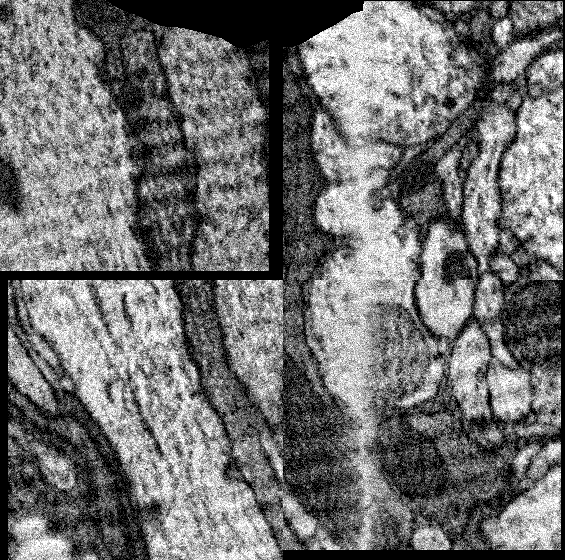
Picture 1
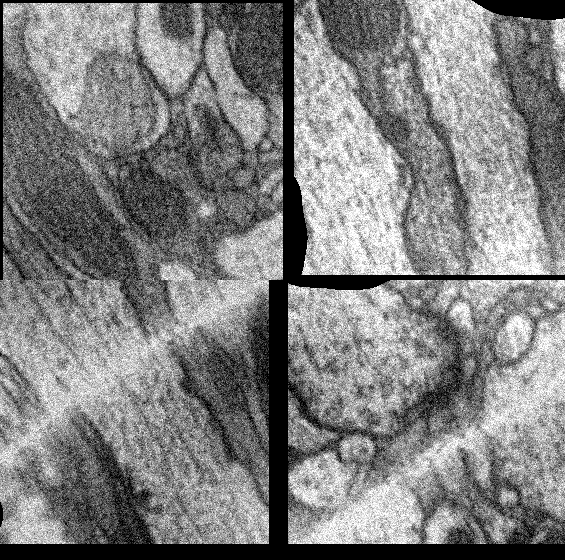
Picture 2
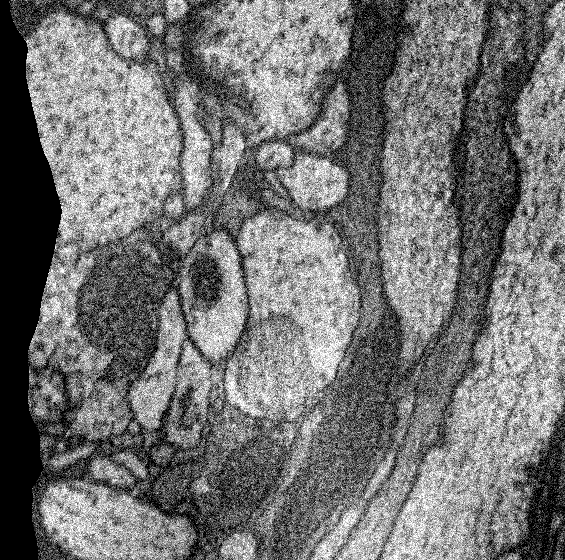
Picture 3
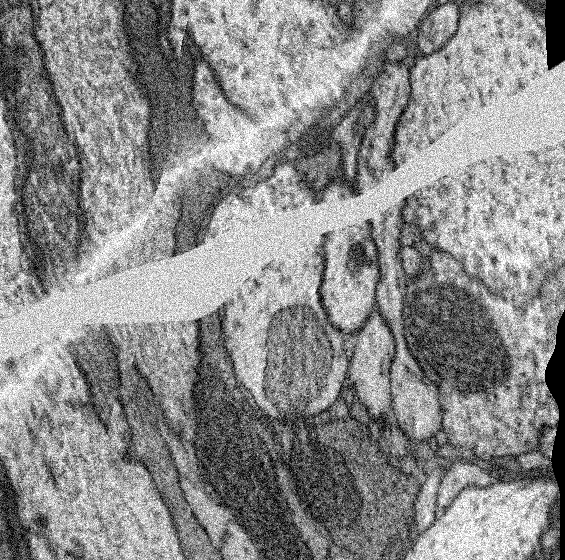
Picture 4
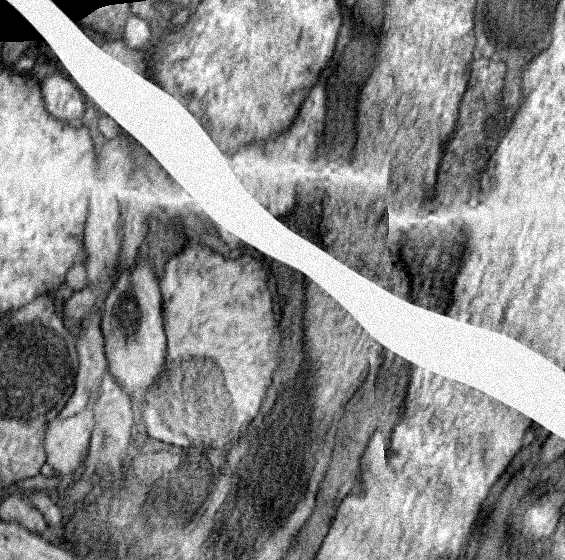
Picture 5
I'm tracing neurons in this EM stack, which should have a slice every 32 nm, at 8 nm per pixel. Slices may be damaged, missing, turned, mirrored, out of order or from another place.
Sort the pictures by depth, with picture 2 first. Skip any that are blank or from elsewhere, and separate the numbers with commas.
2, 3, 5, 1, 4

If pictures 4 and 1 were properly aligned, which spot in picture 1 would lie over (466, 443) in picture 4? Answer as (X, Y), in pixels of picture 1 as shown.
(556, 420)

